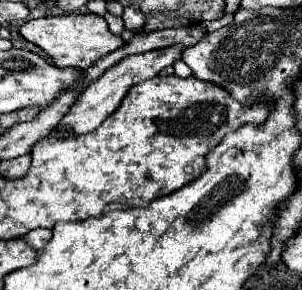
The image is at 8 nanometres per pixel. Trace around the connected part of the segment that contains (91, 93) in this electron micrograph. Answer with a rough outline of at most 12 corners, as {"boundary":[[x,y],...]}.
{"boundary":[[184,46],[128,56],[92,82],[56,130],[94,132]]}

